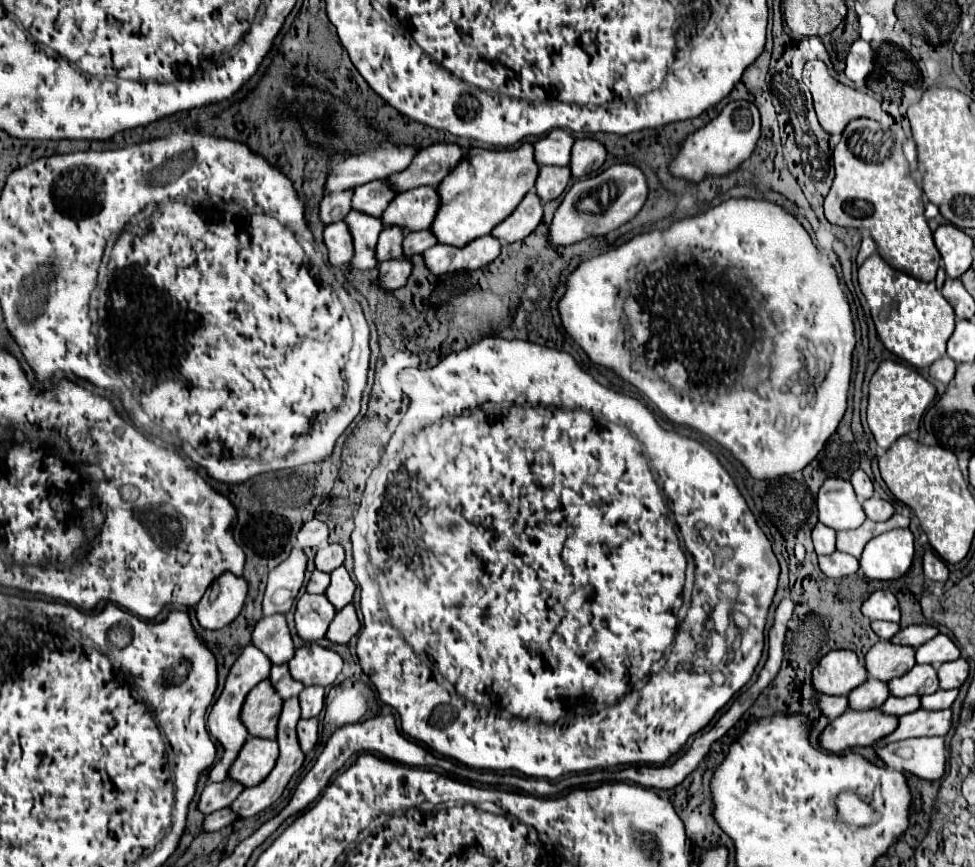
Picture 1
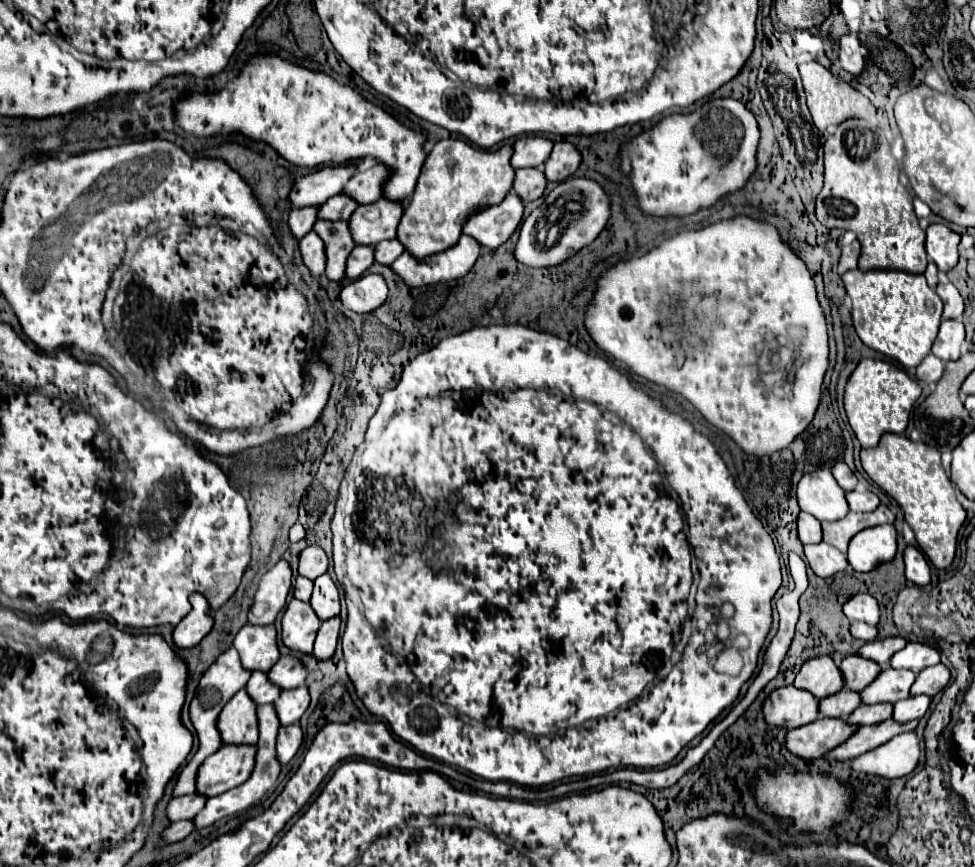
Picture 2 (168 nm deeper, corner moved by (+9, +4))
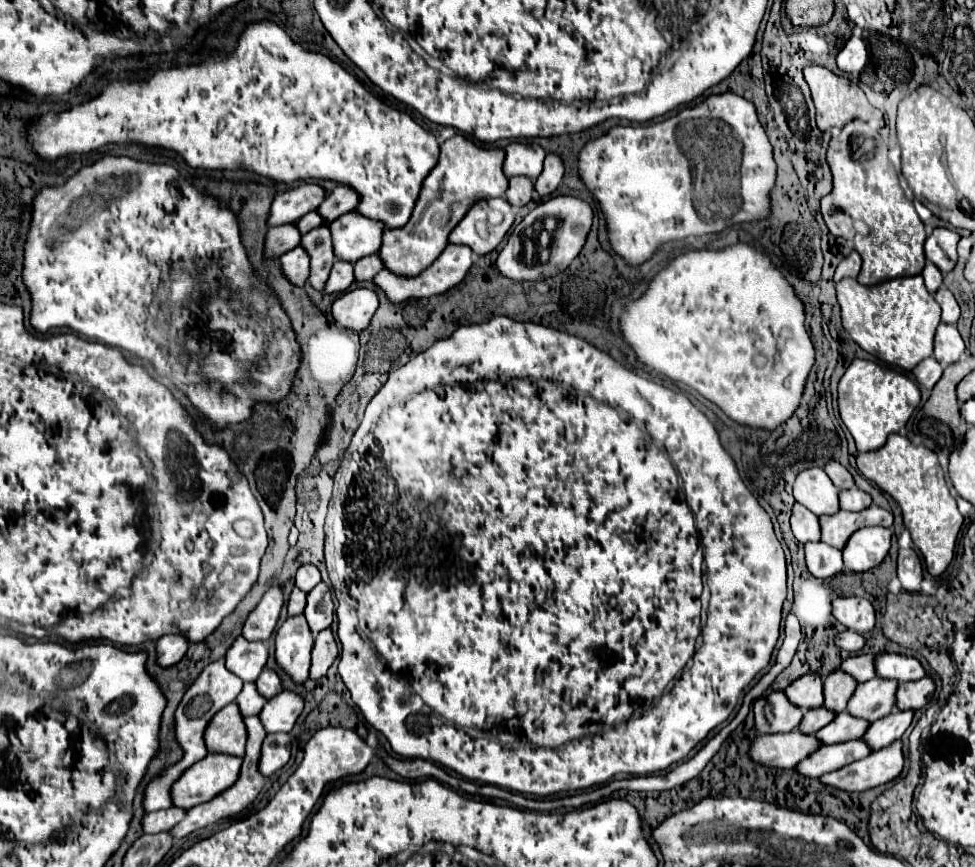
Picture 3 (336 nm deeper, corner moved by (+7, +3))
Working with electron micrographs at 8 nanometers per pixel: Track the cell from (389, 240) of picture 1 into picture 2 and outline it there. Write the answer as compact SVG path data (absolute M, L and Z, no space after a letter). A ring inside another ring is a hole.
M355 247L349 257L347 257L347 269L345 269L345 277L355 281L359 279L369 267L373 265L373 249L371 247Z

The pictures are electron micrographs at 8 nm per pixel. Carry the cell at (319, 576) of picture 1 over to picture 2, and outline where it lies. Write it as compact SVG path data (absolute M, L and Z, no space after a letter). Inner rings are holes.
M297 577L297 579L295 579L295 587L293 587L293 597L299 599L299 601L309 601L311 589L313 589L313 581L311 581L311 579Z

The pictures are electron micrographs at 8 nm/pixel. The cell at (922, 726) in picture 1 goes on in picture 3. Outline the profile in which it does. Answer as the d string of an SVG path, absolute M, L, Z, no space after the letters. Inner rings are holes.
M863 738L831 744L831 746L821 746L817 752L813 752L809 758L797 764L797 772L807 778L821 778L823 774L839 770L855 760L865 758L867 754L871 754L871 748Z

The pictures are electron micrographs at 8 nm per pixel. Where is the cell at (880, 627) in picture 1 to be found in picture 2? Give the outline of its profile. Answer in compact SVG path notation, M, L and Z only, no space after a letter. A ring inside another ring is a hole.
M851 623L851 635L855 637L855 639L861 639L861 641L865 641L865 643L869 643L869 641L875 641L877 639L877 627L871 627L871 625L867 625L867 623Z

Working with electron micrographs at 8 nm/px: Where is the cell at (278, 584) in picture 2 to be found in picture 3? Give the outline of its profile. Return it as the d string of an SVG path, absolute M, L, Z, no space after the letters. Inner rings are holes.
M275 582L261 598L257 608L249 614L245 626L243 626L243 636L251 642L265 642L275 630L275 624L279 620L279 612L283 606L283 590Z

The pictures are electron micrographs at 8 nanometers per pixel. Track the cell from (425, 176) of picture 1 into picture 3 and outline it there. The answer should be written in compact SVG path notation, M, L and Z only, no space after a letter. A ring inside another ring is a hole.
M337 186L329 198L325 198L325 202L317 208L317 212L325 218L325 222L333 222L335 218L351 212L357 208L357 202L361 200L361 196L351 188L351 186Z

